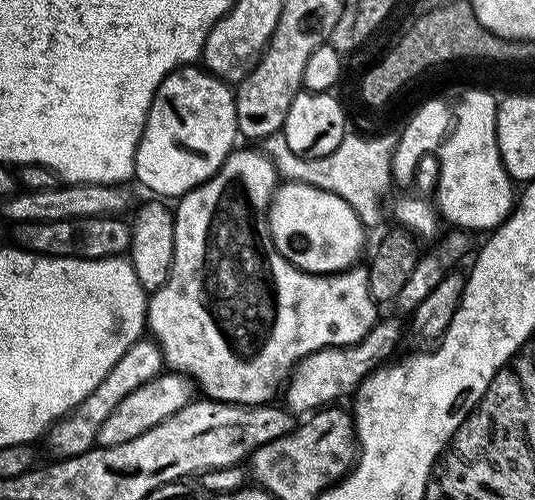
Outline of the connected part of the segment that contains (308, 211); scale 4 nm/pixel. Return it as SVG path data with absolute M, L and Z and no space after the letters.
M285 182L269 201L269 232L283 258L304 272L328 274L354 267L365 248L367 229L341 197L313 185Z

